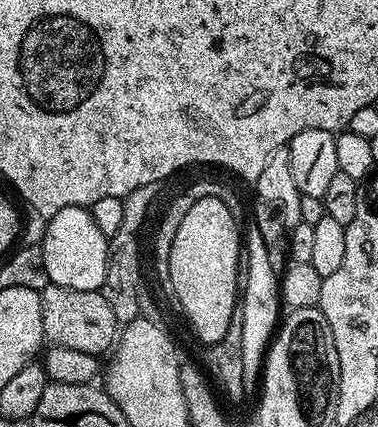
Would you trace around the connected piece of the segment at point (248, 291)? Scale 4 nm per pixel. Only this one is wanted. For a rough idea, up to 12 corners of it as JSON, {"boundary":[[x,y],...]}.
{"boundary":[[255,227],[239,320],[246,382],[260,378],[279,325],[279,273]]}

